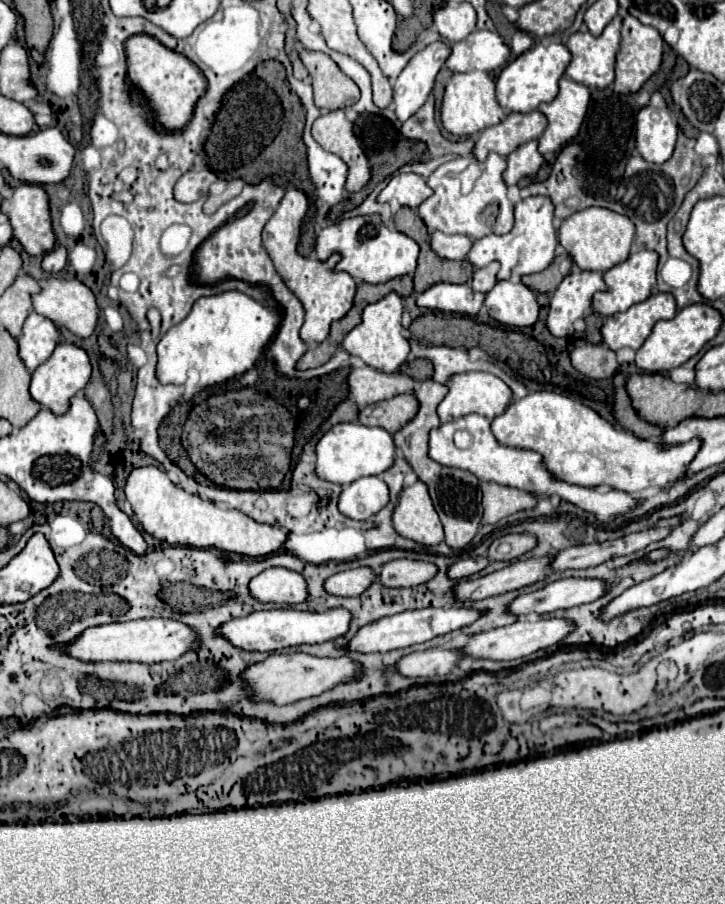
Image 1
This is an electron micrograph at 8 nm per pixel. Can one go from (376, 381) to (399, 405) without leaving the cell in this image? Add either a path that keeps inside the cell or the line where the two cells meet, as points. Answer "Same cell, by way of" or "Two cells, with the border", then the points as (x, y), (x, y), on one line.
Two cells, with the border (359, 409), (364, 409), (366, 406), (381, 402), (382, 400), (389, 400), (400, 394), (414, 393)

